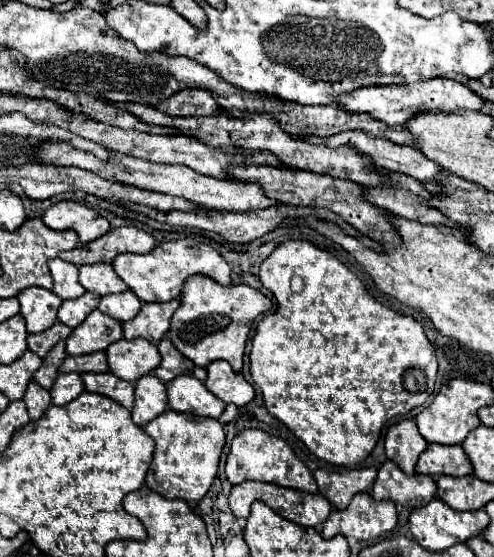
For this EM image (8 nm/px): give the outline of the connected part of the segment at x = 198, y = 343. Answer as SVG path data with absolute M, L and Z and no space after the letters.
M193 275L183 283L181 307L171 319L171 335L167 333L167 337L187 359L197 363L197 367L207 367L217 359L225 359L231 363L233 371L241 371L251 325L255 317L269 311L271 305L269 297L247 285L221 287L205 275Z

